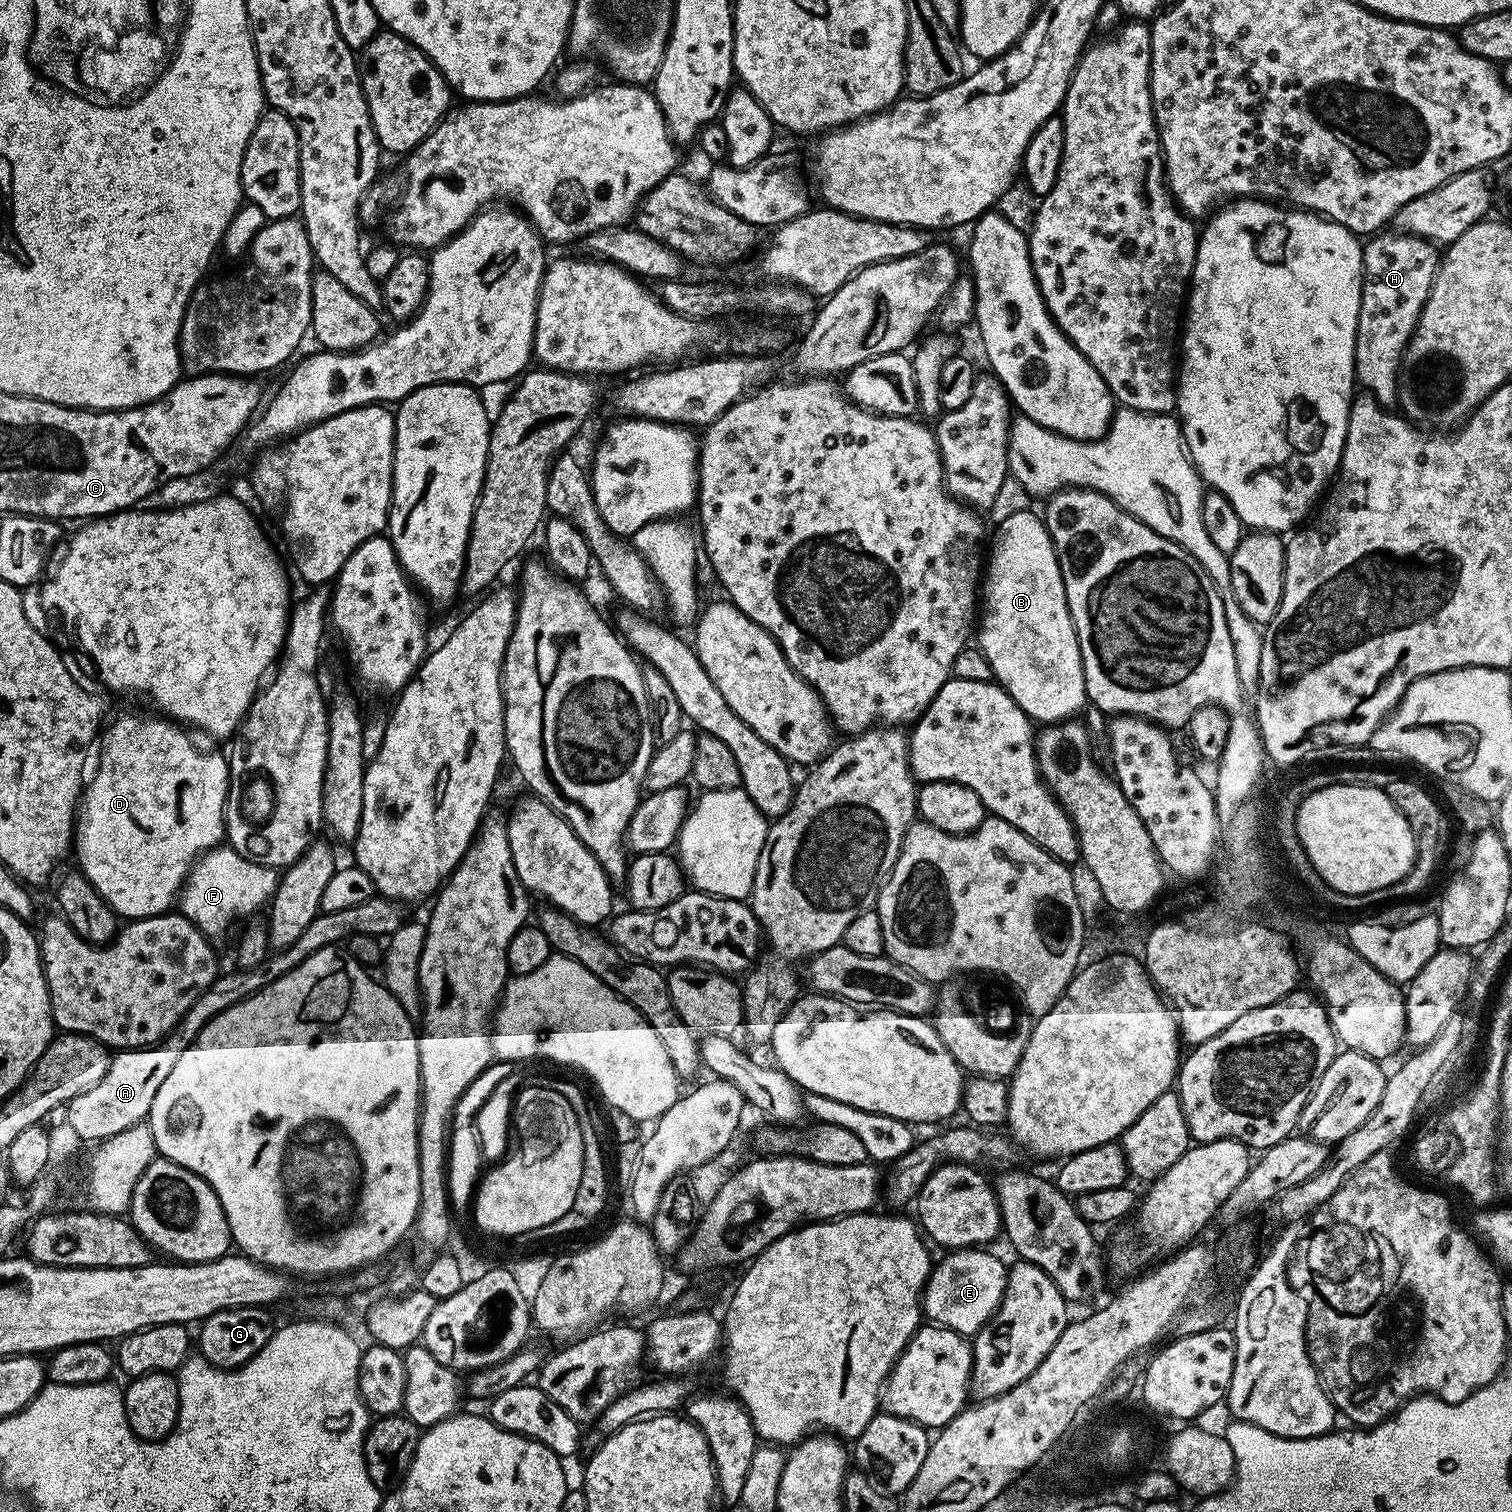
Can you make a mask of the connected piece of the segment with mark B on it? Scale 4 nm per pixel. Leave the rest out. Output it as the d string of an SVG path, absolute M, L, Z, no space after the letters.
M1029 510L1022 514L1014 514L1011 518L1006 518L1006 522L1002 522L996 529L996 541L991 541L990 552L992 548L992 557L987 557L986 571L982 576L982 611L978 616L978 646L986 654L986 658L992 667L992 674L995 683L999 684L1005 692L1010 694L1010 698L1018 705L1025 714L1033 721L1043 722L1045 725L1071 720L1077 714L1083 704L1088 700L1088 691L1086 690L1086 682L1084 681L1084 663L1082 662L1082 654L1078 646L1078 638L1076 631L1072 625L1072 615L1068 609L1066 602L1066 590L1062 582L1062 574L1060 573L1060 563L1056 557L1056 551L1052 545L1052 539L1048 533L1048 527L1044 525L1043 519L1039 515L1035 516L1035 511Z

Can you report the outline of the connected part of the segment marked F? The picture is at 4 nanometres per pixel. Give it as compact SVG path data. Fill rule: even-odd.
M217 846L205 852L188 871L188 878L178 897L179 911L198 926L203 936L217 938L239 916L248 916L271 901L278 876L273 869L242 858L231 846Z

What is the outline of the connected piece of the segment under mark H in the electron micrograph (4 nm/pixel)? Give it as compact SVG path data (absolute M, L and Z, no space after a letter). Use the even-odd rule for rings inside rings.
M1395 230L1381 231L1369 240L1372 241L1369 244L1367 241L1363 245L1364 285L1356 331L1356 383L1367 395L1373 396L1377 404L1392 406L1398 400L1400 360L1404 356L1406 346L1412 340L1416 323L1420 321L1424 304L1432 289L1432 280L1436 276L1436 271L1440 269L1442 252L1430 240Z

